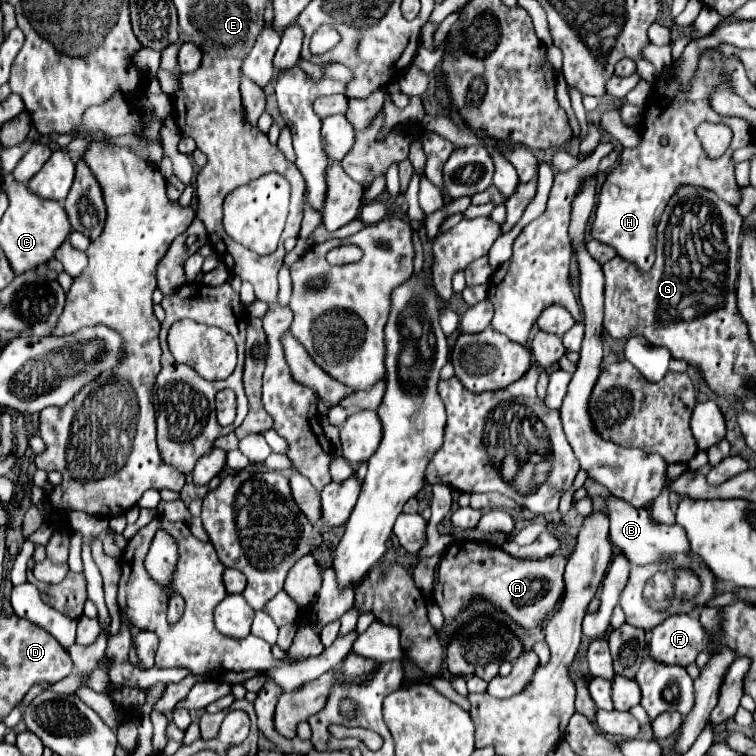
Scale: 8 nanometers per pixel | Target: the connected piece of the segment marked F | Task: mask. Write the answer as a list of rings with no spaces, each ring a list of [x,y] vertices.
[[[675,614],[657,626],[657,638],[651,638],[653,654],[649,656],[657,662],[677,664],[685,668],[687,664],[695,662],[705,644],[707,632],[699,620],[691,618],[689,614]]]

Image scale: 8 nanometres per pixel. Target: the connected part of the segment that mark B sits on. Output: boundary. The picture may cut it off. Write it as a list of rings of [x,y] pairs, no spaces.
[[[611,496],[607,500],[607,514],[611,520],[611,530],[609,530],[609,538],[611,542],[617,546],[617,550],[625,552],[625,556],[629,558],[631,564],[653,564],[657,560],[669,560],[675,554],[691,554],[689,548],[689,540],[685,536],[685,530],[679,524],[657,524],[651,520],[647,510],[637,510],[633,506],[629,506],[627,502]]]

